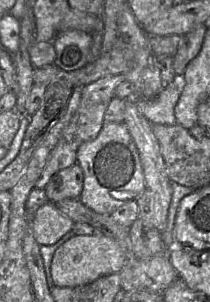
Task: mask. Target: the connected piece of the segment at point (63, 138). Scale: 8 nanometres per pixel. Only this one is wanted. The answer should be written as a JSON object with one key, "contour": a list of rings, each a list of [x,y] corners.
{"contour":[[[118,74],[100,78],[83,87],[80,103],[70,118],[68,125],[62,131],[58,143],[51,151],[35,187],[45,190],[45,187],[53,175],[66,169],[77,161],[77,151],[85,143],[97,137],[104,125],[104,114],[111,99],[114,97],[115,88],[125,80],[125,74]]]}

